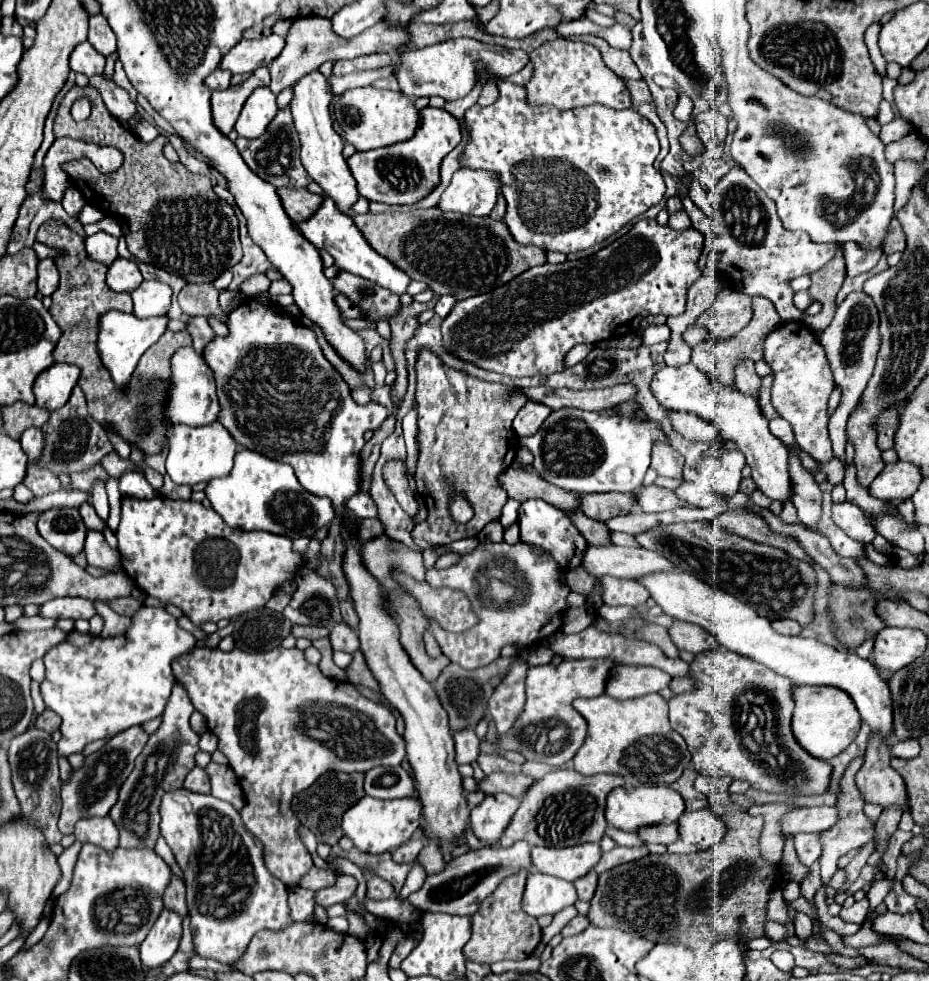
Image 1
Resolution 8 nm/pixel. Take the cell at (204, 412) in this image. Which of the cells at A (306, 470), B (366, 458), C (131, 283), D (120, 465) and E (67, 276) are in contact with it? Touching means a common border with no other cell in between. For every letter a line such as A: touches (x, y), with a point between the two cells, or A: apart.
A: touches (215, 386)
B: apart
C: apart
D: apart
E: touches (171, 383)

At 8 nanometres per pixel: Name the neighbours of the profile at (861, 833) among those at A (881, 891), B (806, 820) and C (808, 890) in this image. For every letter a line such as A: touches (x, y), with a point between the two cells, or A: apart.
A: apart
B: touches (835, 823)
C: touches (820, 872)

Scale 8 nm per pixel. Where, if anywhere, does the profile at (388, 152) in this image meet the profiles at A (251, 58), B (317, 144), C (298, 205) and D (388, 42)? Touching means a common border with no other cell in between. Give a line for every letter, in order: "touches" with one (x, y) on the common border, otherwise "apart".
A: apart
B: touches (352, 176)
C: apart
D: apart

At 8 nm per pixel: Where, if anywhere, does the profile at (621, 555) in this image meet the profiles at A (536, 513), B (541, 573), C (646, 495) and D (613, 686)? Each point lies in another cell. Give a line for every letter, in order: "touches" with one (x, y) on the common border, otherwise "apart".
A: touches (582, 554)
B: apart
C: apart
D: apart

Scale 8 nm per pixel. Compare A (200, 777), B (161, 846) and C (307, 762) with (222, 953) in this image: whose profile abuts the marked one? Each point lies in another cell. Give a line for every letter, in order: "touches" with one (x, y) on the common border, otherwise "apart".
A: touches (195, 792)
B: touches (173, 856)
C: touches (274, 874)

